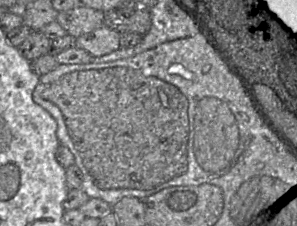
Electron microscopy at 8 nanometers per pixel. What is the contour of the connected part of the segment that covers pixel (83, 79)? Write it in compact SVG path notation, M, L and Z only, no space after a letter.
M121 66L102 69L74 71L61 76L55 82L47 85L42 97L55 104L63 114L68 134L80 154L83 164L89 172L94 184L101 190L139 189L150 190L173 176L182 174L187 167L188 143L188 100L174 85L157 77L145 75L142 71Z

